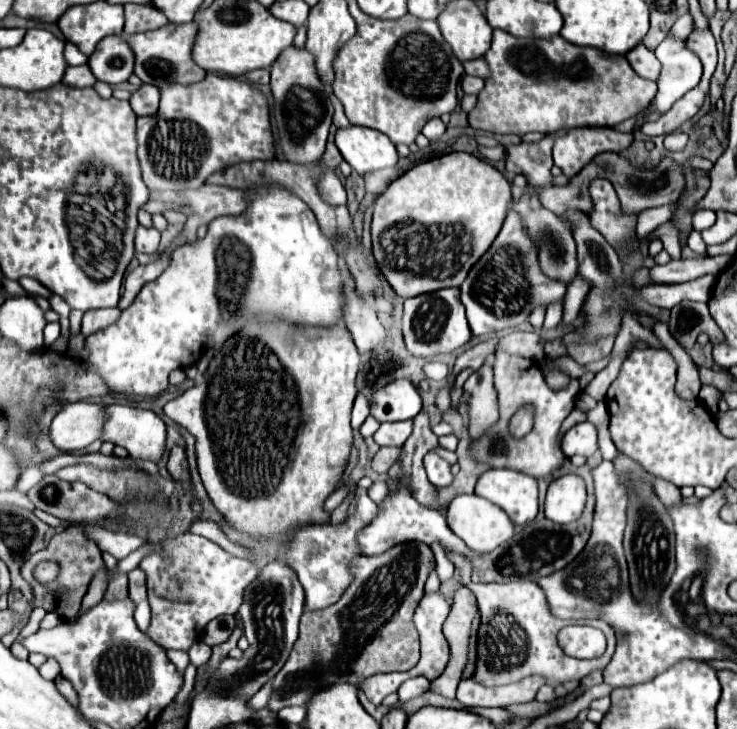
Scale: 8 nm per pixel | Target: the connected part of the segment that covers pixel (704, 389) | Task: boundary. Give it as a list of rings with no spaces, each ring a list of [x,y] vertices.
[[[701,385],[699,401],[703,401],[703,405],[715,415],[717,413],[717,401],[719,401],[719,389],[715,389],[713,385]]]

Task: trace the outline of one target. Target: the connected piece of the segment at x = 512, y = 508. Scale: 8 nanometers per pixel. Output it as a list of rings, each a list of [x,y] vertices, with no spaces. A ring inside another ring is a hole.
[[[515,469],[485,471],[475,485],[475,495],[499,505],[515,525],[533,521],[539,511],[537,479]]]

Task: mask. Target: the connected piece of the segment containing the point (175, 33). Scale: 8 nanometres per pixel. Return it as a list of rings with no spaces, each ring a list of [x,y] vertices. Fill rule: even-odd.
[[[197,21],[185,23],[185,25],[165,25],[163,29],[147,31],[147,33],[137,33],[129,35],[127,41],[135,53],[135,75],[149,85],[169,85],[169,83],[181,83],[181,85],[191,85],[199,83],[205,77],[205,71],[193,61],[191,51],[193,43],[197,39]]]

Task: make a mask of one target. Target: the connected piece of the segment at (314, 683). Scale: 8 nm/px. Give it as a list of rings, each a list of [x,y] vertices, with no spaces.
[[[407,541],[387,549],[381,555],[359,555],[351,559],[349,571],[353,575],[351,585],[345,589],[341,599],[313,613],[303,613],[303,621],[299,627],[299,641],[287,659],[287,665],[273,679],[273,693],[267,703],[267,709],[279,711],[287,705],[309,705],[311,697],[331,685],[351,683],[361,689],[361,681],[387,671],[407,671],[419,661],[419,635],[413,627],[413,613],[423,599],[423,587],[431,571],[435,569],[435,555],[429,545]]]

